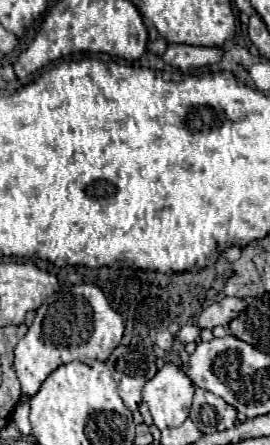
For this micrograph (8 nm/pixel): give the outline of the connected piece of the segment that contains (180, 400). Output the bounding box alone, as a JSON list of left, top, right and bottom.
[141,361,193,429]

